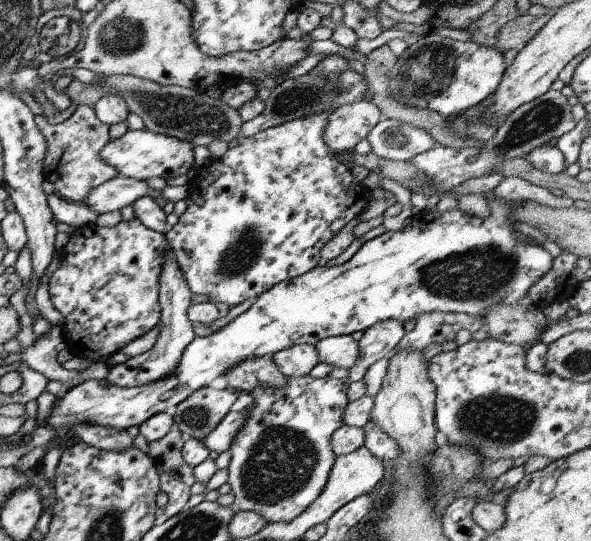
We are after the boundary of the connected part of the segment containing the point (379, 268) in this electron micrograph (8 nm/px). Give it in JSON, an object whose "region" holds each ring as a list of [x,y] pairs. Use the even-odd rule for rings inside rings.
{"region":[[[497,198],[495,201],[487,203],[487,208],[490,210],[489,216],[484,219],[478,219],[470,216],[469,214],[463,214],[463,212],[456,210],[457,207],[444,212],[438,212],[436,208],[428,211],[421,211],[416,216],[412,216],[410,218],[410,222],[407,223],[405,228],[396,231],[386,231],[379,236],[364,241],[361,246],[359,246],[359,249],[346,262],[337,266],[329,266],[328,268],[325,267],[324,264],[318,264],[315,268],[312,268],[299,276],[290,278],[289,280],[282,280],[276,285],[273,285],[270,289],[262,292],[256,298],[257,300],[252,302],[250,308],[237,315],[232,322],[229,322],[218,331],[209,334],[206,337],[195,336],[194,339],[185,347],[180,361],[177,364],[177,368],[170,375],[166,375],[164,379],[138,387],[127,388],[115,386],[107,379],[87,379],[86,381],[81,381],[79,384],[76,384],[74,387],[63,390],[62,395],[59,395],[57,399],[54,400],[44,424],[45,426],[60,431],[69,430],[69,428],[65,427],[71,427],[72,425],[78,425],[81,423],[112,428],[115,430],[127,430],[129,426],[139,426],[144,420],[147,420],[154,414],[172,411],[176,404],[179,404],[179,402],[184,398],[187,398],[187,396],[189,396],[189,394],[194,390],[207,386],[208,382],[215,380],[217,376],[223,375],[226,370],[229,370],[233,365],[236,365],[238,362],[244,361],[245,359],[253,357],[269,357],[272,354],[275,354],[275,352],[291,348],[293,345],[315,345],[316,342],[327,337],[343,338],[344,335],[353,334],[356,330],[363,332],[367,327],[370,327],[377,321],[397,319],[403,323],[408,318],[416,319],[417,315],[431,311],[439,311],[442,313],[467,313],[483,319],[484,314],[487,313],[489,309],[492,309],[492,306],[503,304],[512,305],[513,303],[523,302],[524,294],[527,292],[527,289],[535,281],[538,281],[549,270],[549,268],[551,268],[552,258],[543,247],[529,246],[529,244],[522,244],[516,240],[516,235],[519,233],[508,228],[508,225],[513,223],[513,221],[511,220],[505,200]]]}

